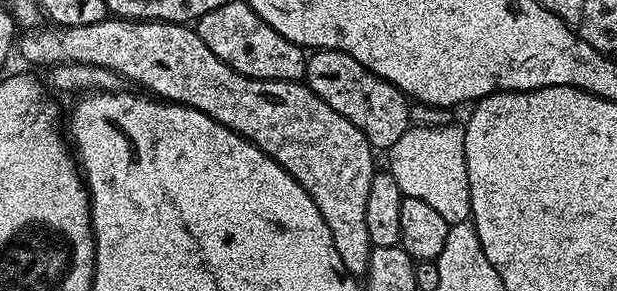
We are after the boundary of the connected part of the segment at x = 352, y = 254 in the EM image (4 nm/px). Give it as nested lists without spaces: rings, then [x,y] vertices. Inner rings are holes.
[[[109,16],[98,24],[44,29],[32,28],[19,35],[18,54],[20,50],[21,56],[30,65],[51,68],[73,62],[104,66],[121,79],[129,78],[132,82],[141,82],[148,89],[145,91],[157,99],[194,108],[218,120],[218,124],[230,128],[235,134],[241,134],[247,142],[254,143],[282,169],[290,172],[294,180],[298,180],[310,200],[318,204],[318,212],[322,212],[322,220],[326,220],[326,228],[330,228],[330,236],[334,236],[334,248],[338,248],[342,264],[346,264],[348,271],[354,275],[367,275],[370,232],[366,228],[366,200],[370,197],[370,184],[378,172],[378,166],[372,159],[374,147],[357,126],[350,124],[346,116],[334,112],[334,108],[330,108],[330,104],[319,98],[307,84],[303,81],[267,82],[261,78],[242,76],[234,72],[230,64],[218,60],[218,56],[214,56],[214,52],[210,52],[210,48],[202,44],[202,36],[198,36],[195,28],[183,22]]]

